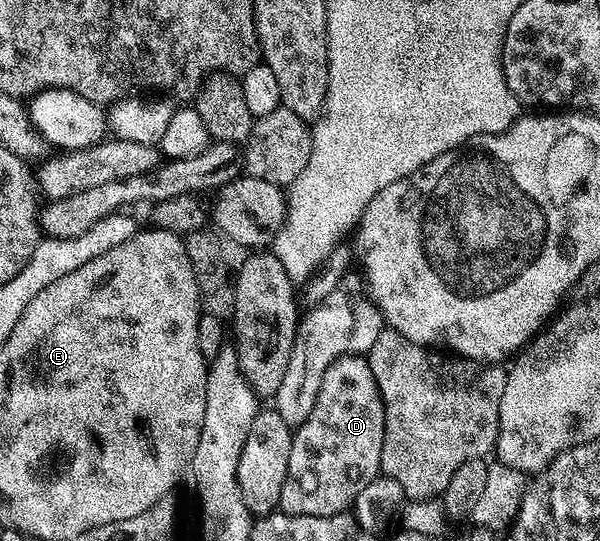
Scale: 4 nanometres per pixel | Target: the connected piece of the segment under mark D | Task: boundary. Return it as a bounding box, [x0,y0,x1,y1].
[279,353,385,517]

